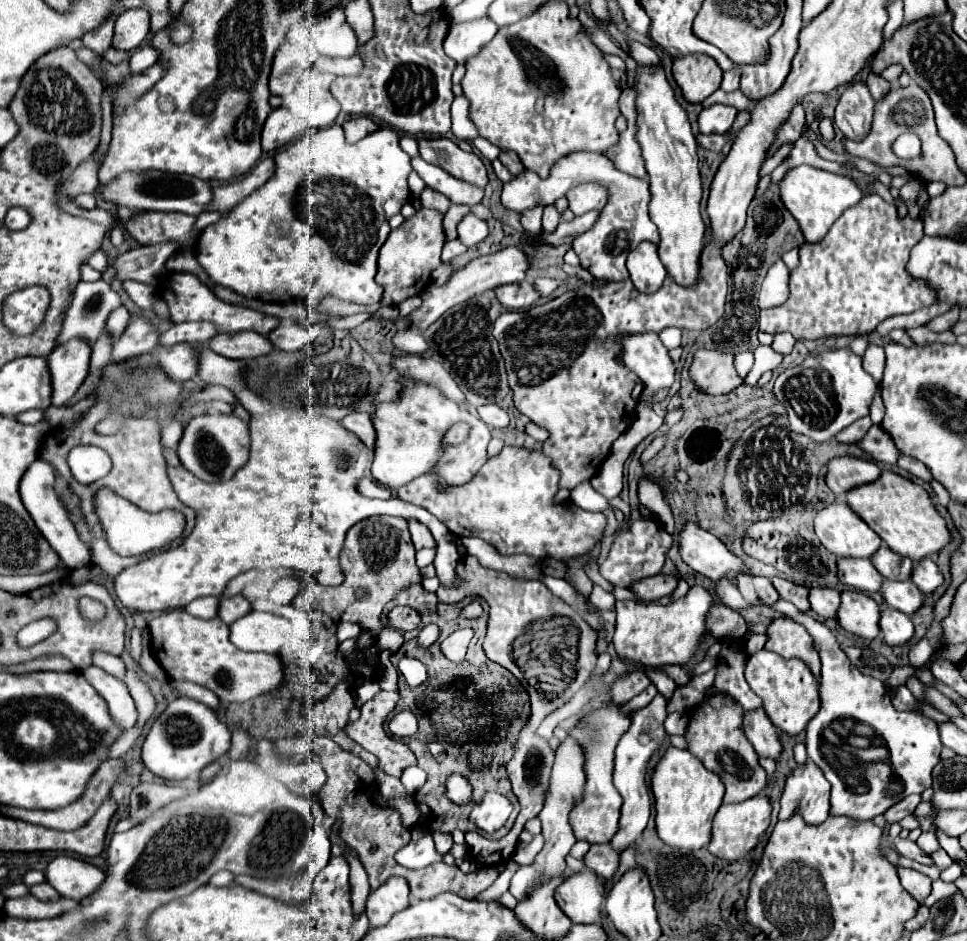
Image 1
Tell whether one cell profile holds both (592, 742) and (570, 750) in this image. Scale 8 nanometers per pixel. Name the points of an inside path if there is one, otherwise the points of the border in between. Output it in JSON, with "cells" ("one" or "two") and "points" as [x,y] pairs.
{"cells":"two","points":[[570,733],[582,742],[584,754],[586,755],[586,783],[583,789],[583,798],[575,805],[574,811],[570,814],[570,824],[573,830]]}

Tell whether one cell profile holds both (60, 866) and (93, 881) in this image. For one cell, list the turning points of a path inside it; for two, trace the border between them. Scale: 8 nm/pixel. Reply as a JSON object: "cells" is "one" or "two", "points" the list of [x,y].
{"cells":"one","points":[[77,875]]}

